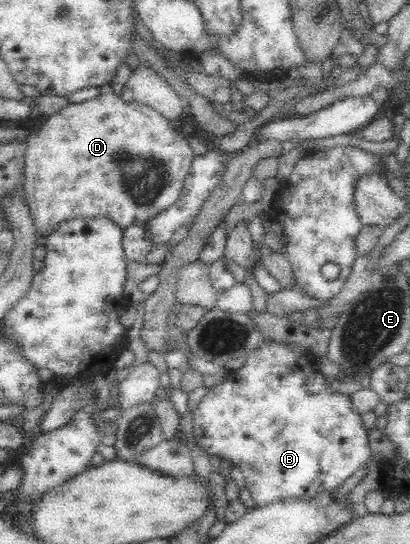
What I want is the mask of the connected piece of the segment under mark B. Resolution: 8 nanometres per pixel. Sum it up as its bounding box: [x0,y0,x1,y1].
[193,339,371,507]

